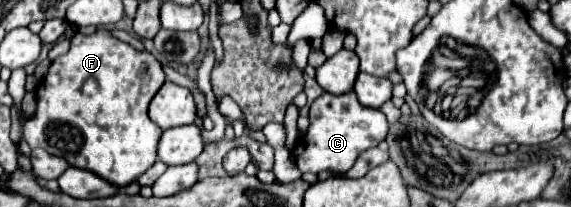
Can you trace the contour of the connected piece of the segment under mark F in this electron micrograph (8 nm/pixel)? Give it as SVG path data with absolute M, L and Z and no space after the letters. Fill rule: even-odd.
M98 29L92 35L76 33L70 41L68 53L52 61L46 77L36 87L36 113L24 123L24 139L32 149L44 149L52 155L64 157L72 167L88 169L106 181L124 187L150 169L158 159L156 147L162 129L150 121L148 105L164 83L166 75L160 61L146 49L134 49L116 39L108 29Z

